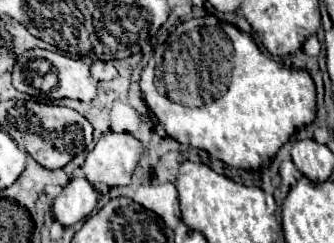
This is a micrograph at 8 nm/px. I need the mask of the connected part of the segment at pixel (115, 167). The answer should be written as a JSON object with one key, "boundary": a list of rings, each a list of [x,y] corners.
{"boundary":[[[107,131],[87,155],[83,175],[101,191],[103,187],[121,187],[131,183],[133,169],[141,157],[141,143],[129,133]]]}

